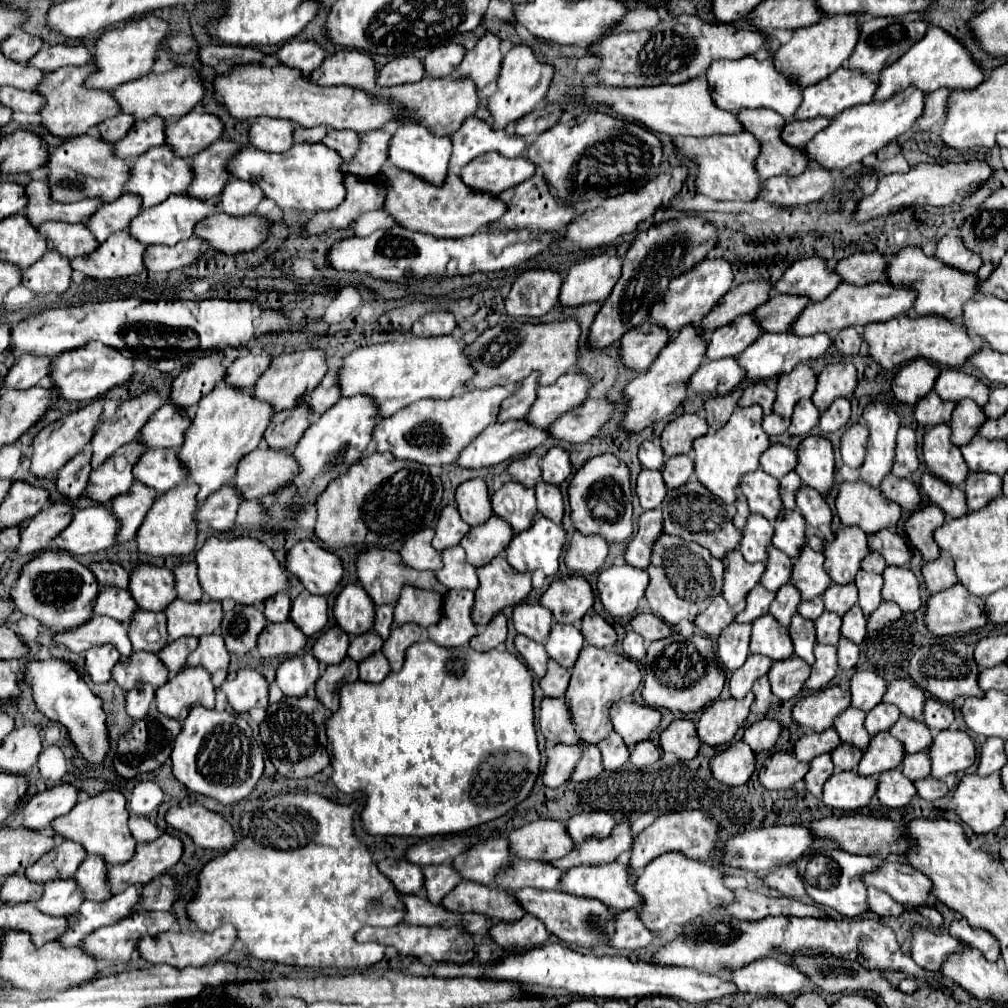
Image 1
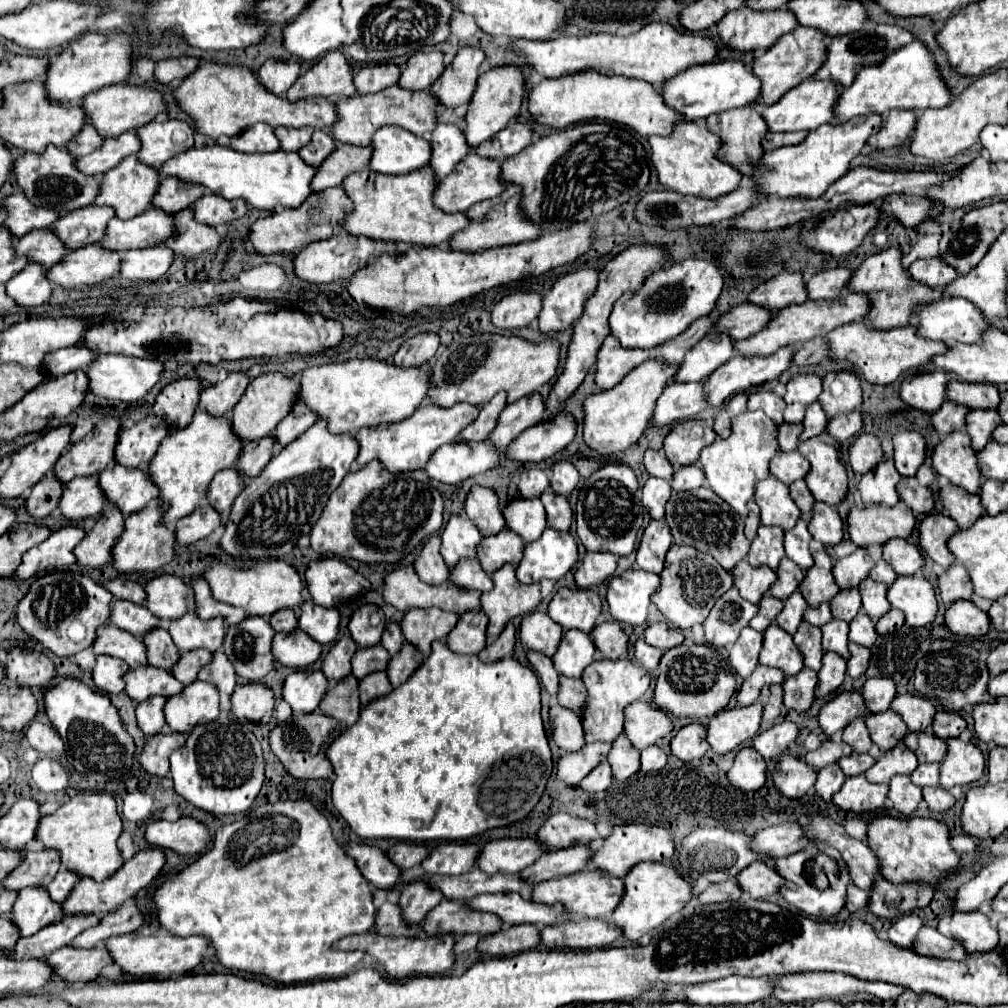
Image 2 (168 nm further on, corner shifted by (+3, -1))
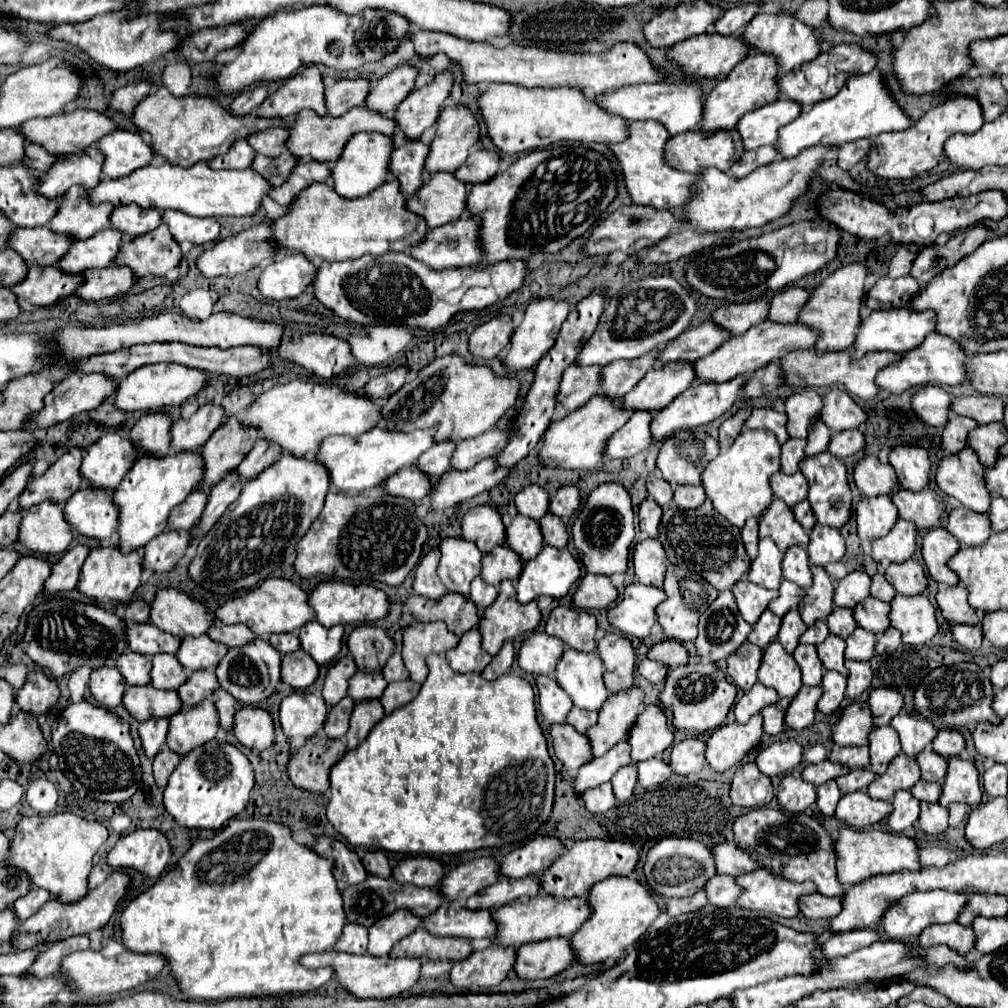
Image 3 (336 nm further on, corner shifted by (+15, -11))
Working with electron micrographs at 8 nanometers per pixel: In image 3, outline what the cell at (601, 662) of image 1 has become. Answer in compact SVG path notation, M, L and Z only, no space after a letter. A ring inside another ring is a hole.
M637 686L609 694L599 710L597 724L585 732L585 736L589 736L593 756L603 756L613 744L627 738L627 732L641 710L643 696L643 690Z

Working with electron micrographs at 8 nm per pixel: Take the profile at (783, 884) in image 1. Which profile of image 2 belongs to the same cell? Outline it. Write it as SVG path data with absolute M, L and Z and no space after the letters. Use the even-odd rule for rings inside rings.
M753 862L737 874L737 884L751 898L769 898L787 882L765 862Z

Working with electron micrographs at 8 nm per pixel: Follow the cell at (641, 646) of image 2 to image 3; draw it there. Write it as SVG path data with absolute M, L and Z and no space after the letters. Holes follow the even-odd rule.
M649 658L641 660L641 662L637 664L637 670L639 670L639 674L645 676L653 686L659 686L659 688L661 688L661 680L665 678L665 672L667 672L665 664L655 662L655 660L649 660Z

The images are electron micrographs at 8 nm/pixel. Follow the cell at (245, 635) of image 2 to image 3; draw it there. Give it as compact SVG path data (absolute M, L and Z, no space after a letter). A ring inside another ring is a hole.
M257 636L251 642L247 642L245 646L229 648L229 652L217 664L215 674L217 674L219 686L223 690L227 690L237 702L255 706L255 704L263 702L265 698L269 698L281 684L279 668L281 668L281 654L267 640Z

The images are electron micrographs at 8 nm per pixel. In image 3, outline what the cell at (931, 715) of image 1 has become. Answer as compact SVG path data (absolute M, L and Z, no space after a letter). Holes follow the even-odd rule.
M943 728L943 730L937 732L931 746L937 754L941 754L943 758L949 758L949 756L957 756L961 752L961 748L965 746L965 738L961 736L959 730Z

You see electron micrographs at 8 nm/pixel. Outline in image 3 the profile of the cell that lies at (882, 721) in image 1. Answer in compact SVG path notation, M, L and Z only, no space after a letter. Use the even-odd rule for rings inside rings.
M893 726L873 728L869 734L869 758L871 758L869 768L875 774L885 772L885 768L889 766L889 760L893 760L893 756L897 756L899 750L901 750L901 744Z

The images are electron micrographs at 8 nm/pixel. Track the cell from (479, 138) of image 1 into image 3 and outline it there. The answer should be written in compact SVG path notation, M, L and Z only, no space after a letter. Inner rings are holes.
M409 140L393 152L391 174L401 182L401 192L405 198L413 196L425 184L425 160L429 156L429 146L421 140Z

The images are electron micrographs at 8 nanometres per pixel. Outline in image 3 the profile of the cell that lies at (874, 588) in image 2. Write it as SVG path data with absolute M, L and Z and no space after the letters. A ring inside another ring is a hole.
M867 596L863 602L859 602L855 608L855 620L861 628L873 632L873 634L881 634L885 632L885 628L889 626L889 618L887 618L887 612L889 612L889 604L887 602L881 602L873 596Z

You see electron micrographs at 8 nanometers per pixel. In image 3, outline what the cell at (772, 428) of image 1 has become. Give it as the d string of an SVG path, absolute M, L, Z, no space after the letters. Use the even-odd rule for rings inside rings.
M789 438L785 444L781 444L781 472L793 474L799 470L799 462L803 458L803 444L805 440Z

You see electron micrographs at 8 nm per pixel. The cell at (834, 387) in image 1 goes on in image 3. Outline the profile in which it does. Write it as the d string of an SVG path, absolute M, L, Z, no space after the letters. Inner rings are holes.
M833 388L823 396L823 408L821 408L819 418L825 422L825 426L833 434L845 428L857 428L867 420L865 412L841 388Z

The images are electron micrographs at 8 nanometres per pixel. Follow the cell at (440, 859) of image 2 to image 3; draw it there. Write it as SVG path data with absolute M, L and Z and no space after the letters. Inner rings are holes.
M411 856L395 864L393 878L399 884L417 884L437 888L445 876L443 864L431 856Z

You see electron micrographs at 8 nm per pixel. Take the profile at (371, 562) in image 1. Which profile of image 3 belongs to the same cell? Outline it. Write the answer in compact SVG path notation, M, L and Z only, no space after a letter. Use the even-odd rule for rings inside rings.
M445 594L439 600L427 600L423 596L409 596L403 608L411 612L417 622L445 622L447 628L461 636L479 622L477 606L461 594Z

